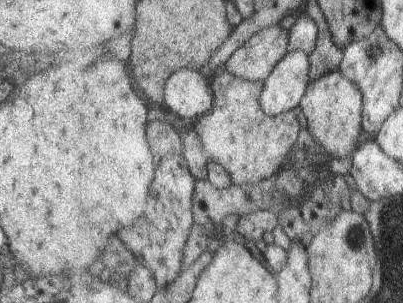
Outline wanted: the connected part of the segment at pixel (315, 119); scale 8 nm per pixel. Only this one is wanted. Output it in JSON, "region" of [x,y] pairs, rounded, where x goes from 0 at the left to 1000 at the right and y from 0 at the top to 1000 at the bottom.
{"region":[[[844,228],[794,267],[777,267],[744,350],[764,386],[769,432],[821,521],[881,525],[883,502],[901,482],[891,452],[906,432],[906,300],[891,274]]]}

